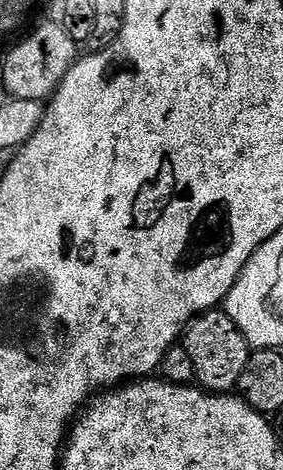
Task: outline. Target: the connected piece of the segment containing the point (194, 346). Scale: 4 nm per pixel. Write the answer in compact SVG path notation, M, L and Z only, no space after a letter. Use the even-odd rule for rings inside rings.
M224 309L206 311L198 315L183 332L183 345L191 362L195 364L196 382L206 391L229 393L241 382L241 374L247 365L251 348L243 337L239 325L231 321Z

